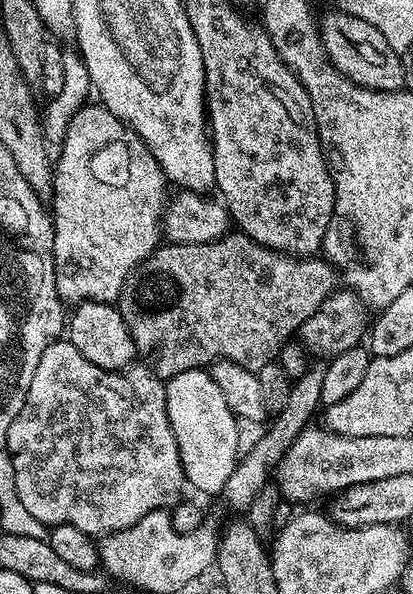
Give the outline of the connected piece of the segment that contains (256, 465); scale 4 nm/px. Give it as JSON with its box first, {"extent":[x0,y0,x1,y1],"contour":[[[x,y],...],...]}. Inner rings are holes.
{"extent":[222,368,323,512],"contour":[[[310,368],[302,377],[295,379],[282,412],[275,414],[271,421],[267,423],[262,440],[255,444],[253,450],[237,461],[234,472],[230,472],[230,480],[226,480],[222,491],[222,499],[224,498],[225,504],[230,509],[240,510],[240,512],[247,511],[248,506],[258,495],[259,490],[268,484],[275,475],[276,467],[280,465],[280,461],[286,456],[290,444],[294,444],[294,440],[298,435],[309,427],[310,422],[308,420],[315,414],[316,410],[321,409],[320,397],[322,396],[323,375],[323,369]]]}

